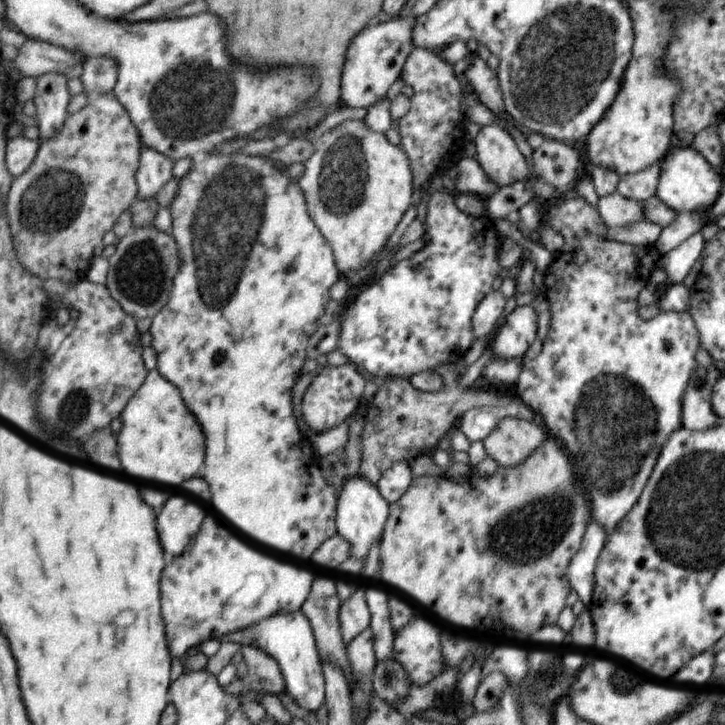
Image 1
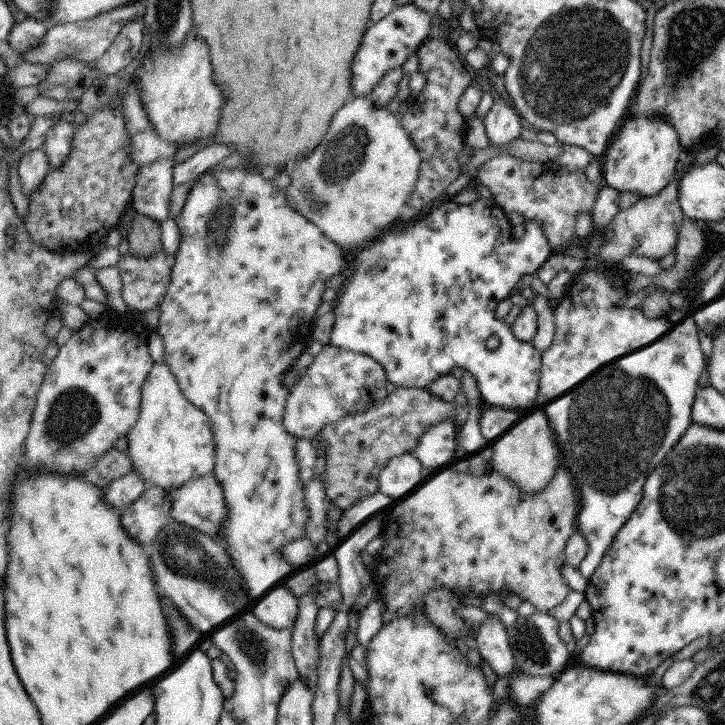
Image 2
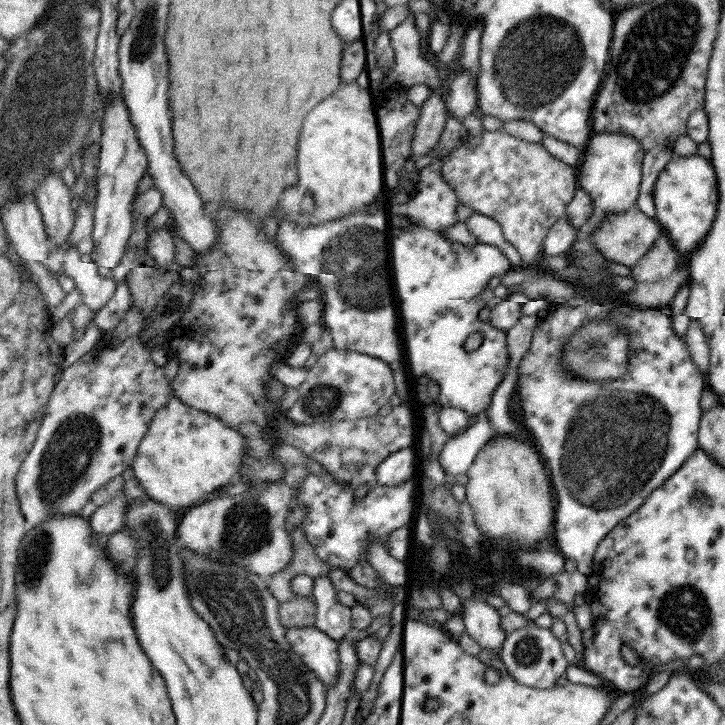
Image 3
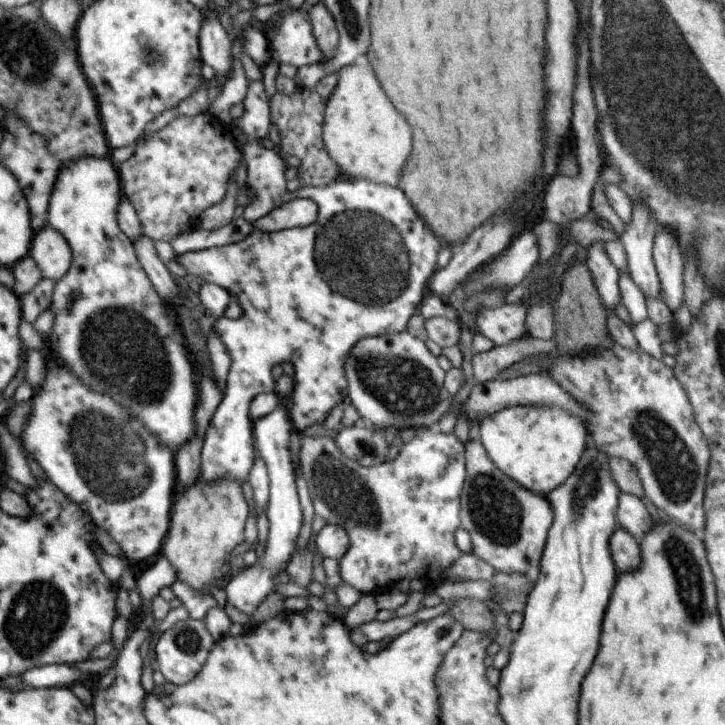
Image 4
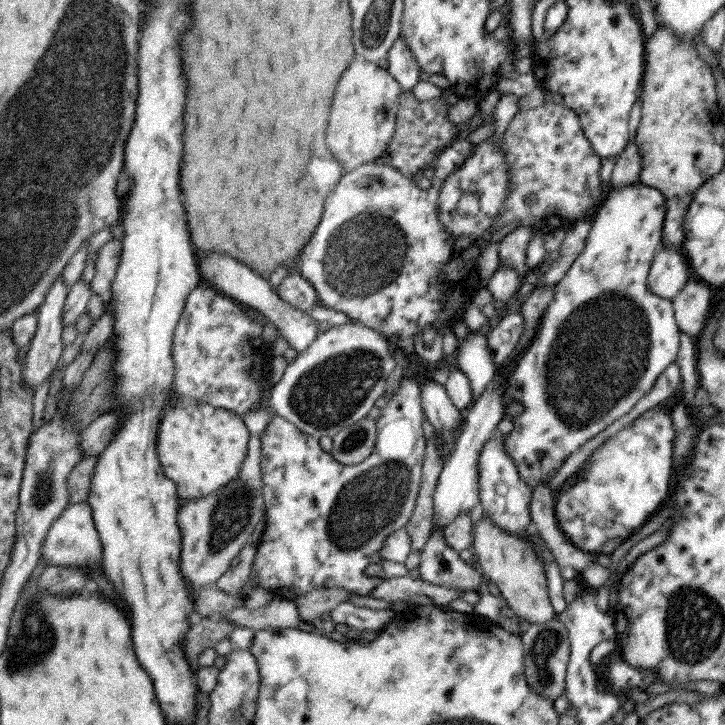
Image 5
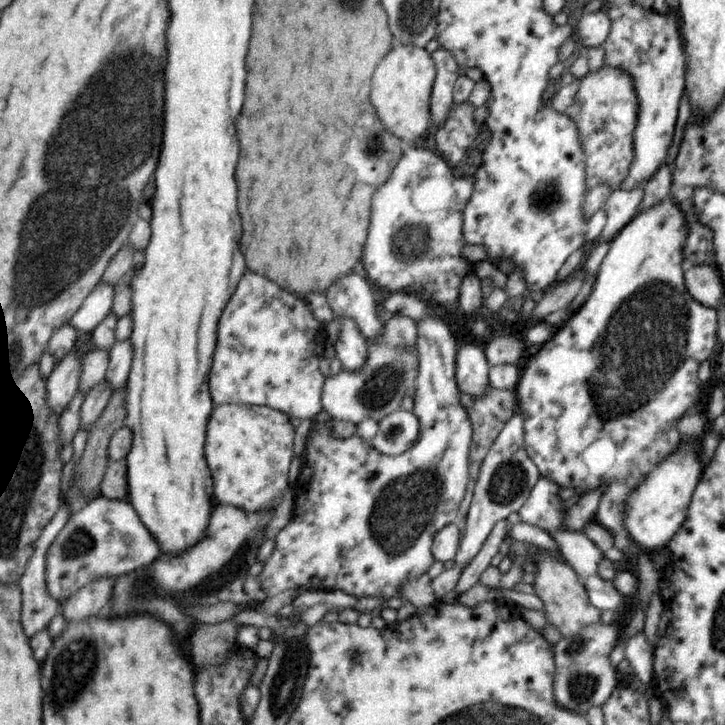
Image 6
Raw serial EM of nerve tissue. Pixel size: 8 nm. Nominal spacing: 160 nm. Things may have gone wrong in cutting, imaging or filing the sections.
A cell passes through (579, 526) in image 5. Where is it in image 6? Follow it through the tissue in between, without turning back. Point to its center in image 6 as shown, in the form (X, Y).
(659, 508)

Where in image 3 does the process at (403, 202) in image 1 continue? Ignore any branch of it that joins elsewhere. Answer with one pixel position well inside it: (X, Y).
(347, 155)

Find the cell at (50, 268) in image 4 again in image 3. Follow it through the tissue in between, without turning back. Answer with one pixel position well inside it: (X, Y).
(624, 239)

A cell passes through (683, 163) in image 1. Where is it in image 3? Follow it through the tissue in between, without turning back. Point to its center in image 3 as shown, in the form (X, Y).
(685, 192)

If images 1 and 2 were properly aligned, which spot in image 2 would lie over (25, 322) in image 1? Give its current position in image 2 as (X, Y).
(31, 312)

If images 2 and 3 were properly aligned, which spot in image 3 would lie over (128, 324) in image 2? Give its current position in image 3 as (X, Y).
(130, 340)

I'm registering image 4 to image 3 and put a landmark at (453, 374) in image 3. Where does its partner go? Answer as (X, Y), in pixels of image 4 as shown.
(250, 365)

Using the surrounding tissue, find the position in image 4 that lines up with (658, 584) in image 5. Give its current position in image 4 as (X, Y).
(66, 584)

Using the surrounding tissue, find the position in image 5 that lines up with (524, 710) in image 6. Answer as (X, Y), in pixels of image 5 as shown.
(484, 717)

